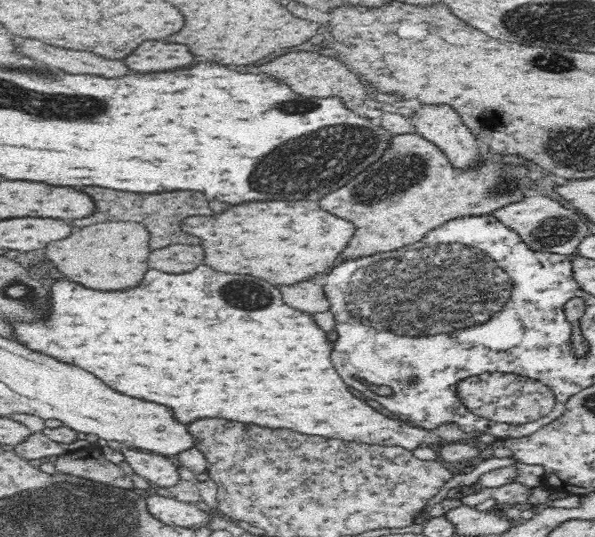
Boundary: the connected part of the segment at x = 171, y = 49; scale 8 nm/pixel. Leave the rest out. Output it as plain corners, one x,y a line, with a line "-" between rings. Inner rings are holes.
145,41
123,61
133,71
169,71
171,67
185,67
191,63
191,53
183,45

